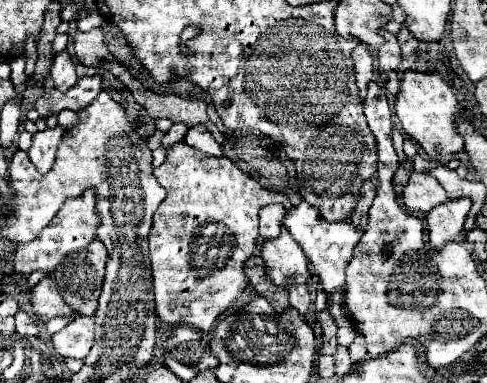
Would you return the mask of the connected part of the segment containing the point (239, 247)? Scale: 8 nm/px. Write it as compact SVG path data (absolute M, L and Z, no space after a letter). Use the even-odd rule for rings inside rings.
M178 142L170 146L164 164L154 168L156 180L166 188L166 198L158 206L152 218L152 230L148 234L150 244L150 260L152 260L152 276L154 276L154 296L156 296L156 314L162 322L176 326L176 324L190 324L196 328L210 330L210 322L204 322L204 316L196 316L192 294L206 294L228 290L230 296L242 296L248 288L248 276L244 272L244 262L256 250L256 236L258 236L258 212L266 204L284 202L288 206L288 198L282 194L274 194L262 188L256 180L244 174L232 160L220 156L206 156L200 150L188 146L186 142Z

